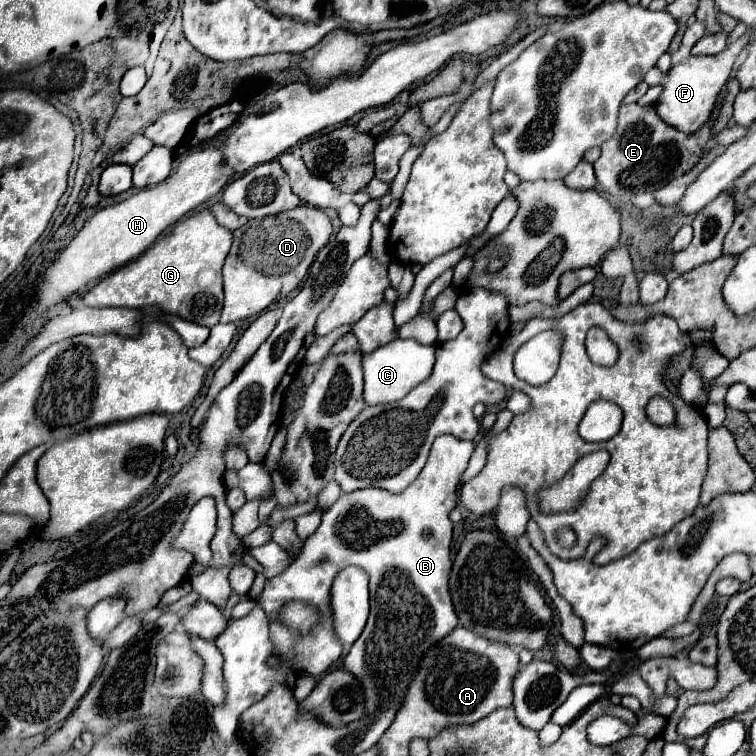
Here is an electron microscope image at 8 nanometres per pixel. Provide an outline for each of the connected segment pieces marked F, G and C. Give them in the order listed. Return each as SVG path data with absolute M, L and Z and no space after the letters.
M747 30L745 36L741 36L733 44L729 44L725 48L725 52L721 52L717 56L687 56L683 60L675 62L671 66L671 70L665 74L663 92L659 94L659 98L655 102L657 116L661 120L665 120L669 126L675 126L679 130L685 130L685 132L699 130L707 122L707 118L713 110L713 104L717 100L717 94L723 88L723 84L727 82L727 78L733 70L735 58L751 42L751 32L753 30Z
M201 210L175 224L175 232L161 236L141 256L105 276L83 298L85 306L157 306L199 326L215 326L223 308L221 266L231 246L231 232L221 228L211 210Z
M393 340L375 352L363 356L363 398L369 406L377 404L389 404L393 400L401 400L401 396L407 396L409 390L413 390L429 372L433 370L435 364L435 346L425 346L415 340Z

